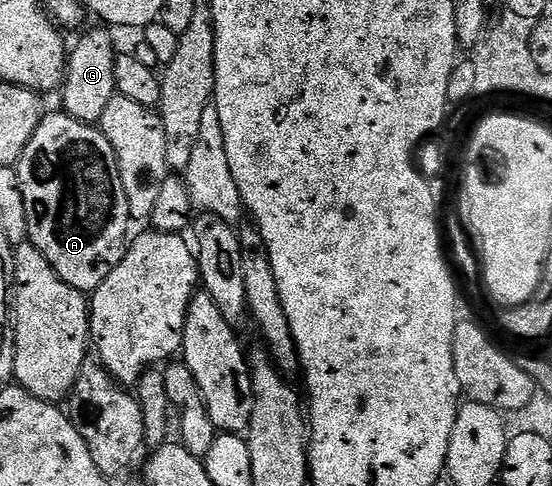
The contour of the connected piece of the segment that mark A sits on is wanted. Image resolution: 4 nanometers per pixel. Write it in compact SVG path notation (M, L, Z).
M61 110L47 111L42 117L40 126L36 126L36 134L32 134L32 138L28 138L28 146L24 146L24 154L18 160L16 167L20 174L20 190L24 193L24 210L28 210L29 243L34 244L36 250L40 250L40 254L44 254L44 258L48 258L52 270L56 270L56 274L60 274L60 278L64 282L68 282L68 286L92 294L98 289L100 282L104 282L104 278L108 278L108 274L112 274L112 270L116 270L116 266L120 266L128 247L128 237L131 235L130 227L132 227L128 198L124 194L124 182L120 178L116 154L112 150L108 138L102 133L101 127L76 122L76 118L72 118L67 112Z

